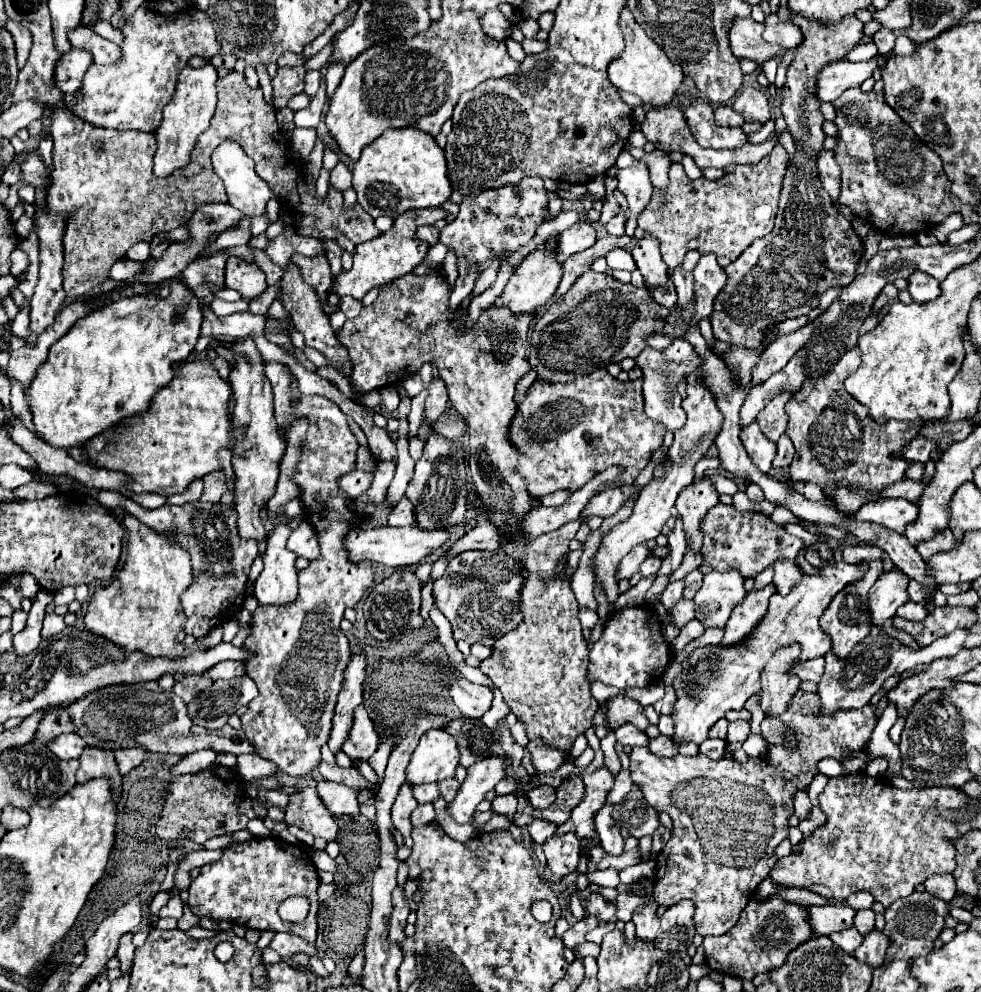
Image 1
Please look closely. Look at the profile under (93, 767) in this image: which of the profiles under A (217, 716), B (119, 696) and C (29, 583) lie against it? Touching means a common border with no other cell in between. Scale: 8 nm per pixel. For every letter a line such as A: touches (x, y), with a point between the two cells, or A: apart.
A: apart
B: touches (101, 747)
C: apart

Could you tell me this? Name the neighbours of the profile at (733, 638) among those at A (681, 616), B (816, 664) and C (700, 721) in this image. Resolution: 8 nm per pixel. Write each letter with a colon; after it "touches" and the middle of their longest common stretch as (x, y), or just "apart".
A: apart
B: apart
C: touches (755, 625)

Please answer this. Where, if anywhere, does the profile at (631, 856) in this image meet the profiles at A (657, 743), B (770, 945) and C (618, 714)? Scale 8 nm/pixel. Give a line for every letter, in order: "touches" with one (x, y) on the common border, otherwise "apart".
A: apart
B: apart
C: apart

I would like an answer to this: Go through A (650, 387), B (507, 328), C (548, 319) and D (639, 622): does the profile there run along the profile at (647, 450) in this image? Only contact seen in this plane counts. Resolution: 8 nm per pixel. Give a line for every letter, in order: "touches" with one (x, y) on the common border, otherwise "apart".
A: touches (644, 410)
B: touches (517, 450)
C: touches (572, 380)
D: apart

